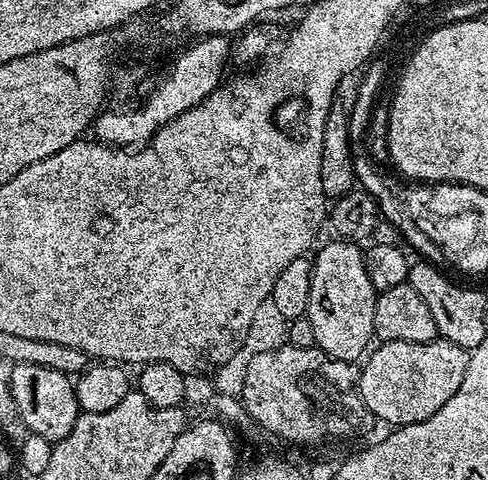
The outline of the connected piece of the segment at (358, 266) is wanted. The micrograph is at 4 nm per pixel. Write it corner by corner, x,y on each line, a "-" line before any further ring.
350,241
334,242
327,243
319,252
314,252
305,318
309,325
313,325
315,347
323,350
322,354
326,358
351,365
354,364
354,359
362,360
368,354
375,339
373,309
377,292
373,281
369,281
360,244

